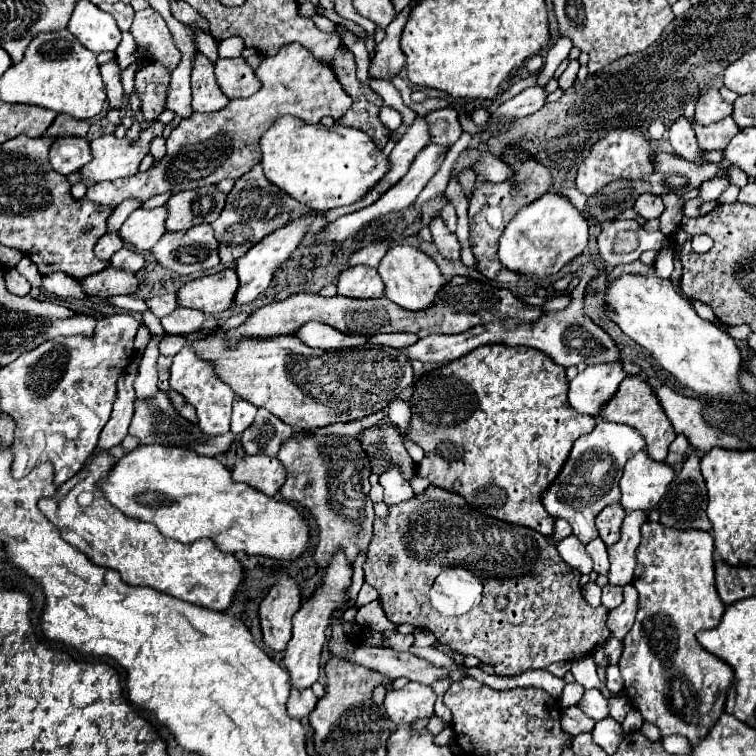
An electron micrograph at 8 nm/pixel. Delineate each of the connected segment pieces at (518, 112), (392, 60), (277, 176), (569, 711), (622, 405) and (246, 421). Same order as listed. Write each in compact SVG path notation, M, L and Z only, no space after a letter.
M531 86L531 88L525 88L521 94L517 94L513 100L501 104L497 108L497 112L493 114L493 118L495 116L523 118L523 116L529 116L529 114L537 112L545 102L547 102L545 88L543 86Z
M409 8L399 12L395 20L385 28L387 36L385 40L375 48L375 58L371 64L371 76L375 78L385 78L389 80L393 74L401 70L405 64L405 54L401 50L401 32L409 20Z
M281 116L279 120L275 120L275 124L271 124L267 132L263 132L259 148L261 166L267 180L271 180L271 184L275 184L291 198L299 200L301 204L309 206L315 212L325 212L337 206L349 206L355 200L363 198L367 190L371 190L383 178L389 162L387 156L383 156L381 150L373 144L373 140L357 128L345 128L337 124L331 128L323 128L319 124L303 124L303 120L295 116Z
M577 705L566 708L562 712L561 727L573 736L592 731L594 725L595 721L589 718Z
M627 376L619 390L615 392L615 396L603 406L603 412L599 414L599 418L607 420L607 422L621 422L621 424L627 424L631 428L635 428L643 438L645 438L645 452L657 460L657 462L663 462L665 456L667 456L667 448L669 444L675 440L675 430L671 426L671 422L667 420L657 396L653 394L651 386L639 378L639 376Z
M235 398L235 404L233 404L233 418L231 418L231 432L233 432L233 434L245 432L245 430L253 424L255 414L257 414L257 408L255 408L253 404L247 404L245 400Z

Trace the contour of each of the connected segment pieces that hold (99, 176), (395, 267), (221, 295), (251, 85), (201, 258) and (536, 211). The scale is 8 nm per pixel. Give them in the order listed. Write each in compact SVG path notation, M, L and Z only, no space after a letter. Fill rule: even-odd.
M153 122L151 126L141 130L139 142L119 140L115 136L99 136L91 142L93 160L79 170L83 182L101 182L101 180L117 180L131 176L139 170L141 160L149 152L149 142L155 136L161 136L165 124Z
M397 244L383 256L379 264L379 276L385 282L385 296L393 300L397 306L413 312L431 306L437 290L445 284L435 260L427 256L423 250L409 244Z
M233 268L221 270L187 282L179 292L179 306L195 308L205 314L219 314L235 306L235 292L239 290L239 276Z
M219 58L215 62L215 78L225 96L247 98L259 90L255 72L243 58Z
M207 224L189 228L185 232L165 232L149 254L159 266L177 274L205 272L219 264L217 240Z
M547 192L539 200L523 206L507 224L499 240L499 260L503 266L533 280L555 274L583 252L589 236L587 230L587 218L569 202L569 198L557 192Z

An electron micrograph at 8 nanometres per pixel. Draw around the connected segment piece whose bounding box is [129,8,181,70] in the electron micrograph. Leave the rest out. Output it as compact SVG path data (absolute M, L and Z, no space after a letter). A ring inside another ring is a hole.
M153 8L135 12L129 32L135 38L137 48L145 50L149 62L163 64L169 70L175 70L181 62L181 50L173 42L173 36L167 28L167 22Z

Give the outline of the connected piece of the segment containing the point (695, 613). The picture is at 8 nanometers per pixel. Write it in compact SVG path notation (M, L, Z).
M645 522L641 526L641 544L637 548L637 568L635 568L635 578L633 578L633 586L637 588L639 592L639 610L637 610L637 618L635 618L635 624L633 628L629 630L629 634L623 638L623 654L617 662L619 670L621 670L621 676L625 680L625 694L629 696L631 704L637 706L637 710L641 712L641 716L647 720L647 722L653 722L659 730L661 730L661 736L669 736L669 734L681 734L681 736L687 736L691 744L699 744L699 740L703 740L703 736L707 736L707 730L711 730L715 726L715 722L719 720L719 716L725 712L725 698L727 698L727 688L731 686L733 678L735 678L735 672L723 662L719 660L717 656L709 654L707 650L701 648L701 644L695 640L695 634L699 630L715 628L723 616L723 610L725 610L725 604L721 602L721 598L717 596L717 590L715 590L715 560L713 560L713 536L711 532L703 532L703 530L677 530L677 528L667 528L663 524L655 524L655 522Z

